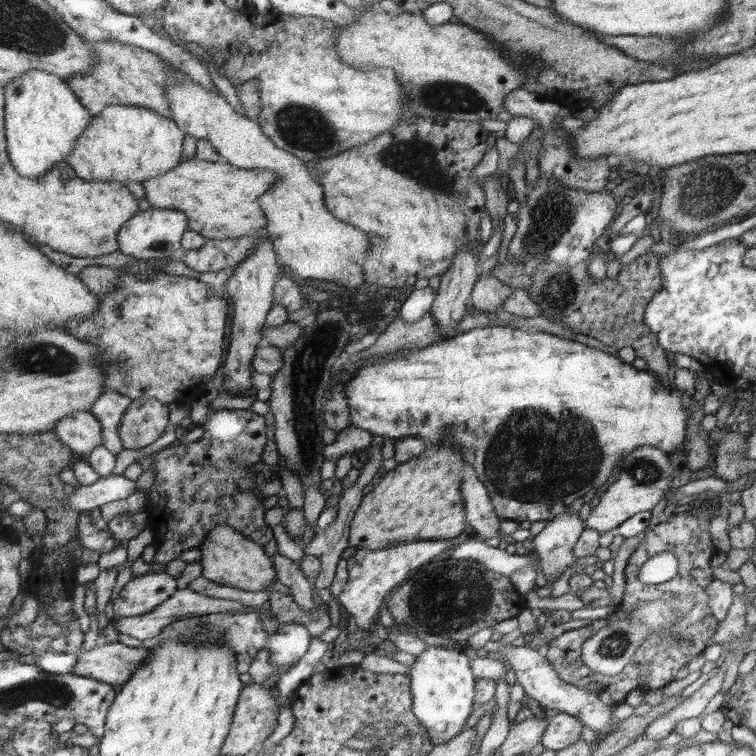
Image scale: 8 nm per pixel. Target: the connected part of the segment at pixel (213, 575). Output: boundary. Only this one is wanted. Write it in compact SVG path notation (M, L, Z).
M218 525L204 537L199 549L201 556L198 562L202 565L204 578L243 591L270 592L270 586L276 580L273 558L254 539L228 525Z

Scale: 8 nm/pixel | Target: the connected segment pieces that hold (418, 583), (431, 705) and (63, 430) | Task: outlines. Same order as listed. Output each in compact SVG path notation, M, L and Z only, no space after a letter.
M446 560L428 563L408 578L385 602L394 621L414 627L416 631L443 636L456 641L468 641L470 636L502 620L518 617L526 608L524 598L510 584L508 576L496 574L474 560Z
M435 646L424 650L410 666L408 677L411 679L414 696L414 713L416 719L428 728L428 734L432 735L429 742L432 742L433 746L440 745L465 730L476 694L474 684L477 684L470 666L471 662L468 662L468 656L463 654L462 650L446 650Z
M78 410L56 422L52 431L57 440L79 455L88 454L103 443L102 423L91 411Z

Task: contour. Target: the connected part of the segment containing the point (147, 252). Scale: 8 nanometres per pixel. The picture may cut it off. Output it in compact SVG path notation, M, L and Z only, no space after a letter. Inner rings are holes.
M150 207L140 214L136 214L119 231L119 249L120 252L138 259L178 258L180 253L184 251L183 235L187 233L189 228L190 224L187 223L187 216L182 211Z

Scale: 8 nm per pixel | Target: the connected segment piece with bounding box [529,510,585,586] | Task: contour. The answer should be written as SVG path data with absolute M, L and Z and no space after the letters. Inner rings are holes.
M566 510L549 520L546 527L529 540L532 550L540 558L539 566L548 585L551 586L569 565L576 562L572 549L584 529L580 515Z

